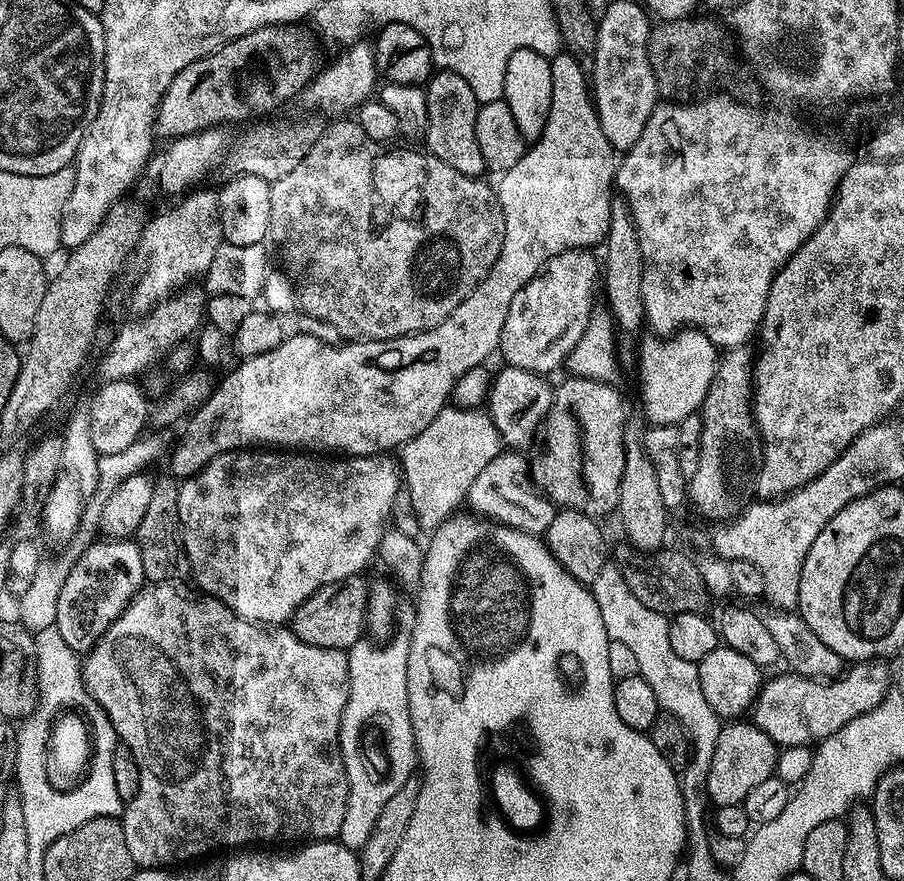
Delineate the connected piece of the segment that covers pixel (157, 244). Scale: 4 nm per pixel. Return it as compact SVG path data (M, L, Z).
M201 187L199 190L192 190L179 201L177 208L164 212L156 221L145 223L144 233L140 236L140 242L134 251L134 264L140 267L140 277L132 288L133 313L147 314L159 305L161 300L168 299L177 290L183 289L185 285L195 276L203 277L214 259L214 252L222 243L220 234L220 198L215 191Z

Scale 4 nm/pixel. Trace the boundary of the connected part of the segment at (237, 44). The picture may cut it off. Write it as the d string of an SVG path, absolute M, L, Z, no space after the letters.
M271 24L265 28L254 30L250 34L242 34L230 42L226 42L218 50L208 56L198 58L186 70L182 70L170 82L166 94L162 94L162 102L156 111L156 130L161 137L175 138L189 136L207 128L229 126L235 120L246 120L252 112L268 112L287 100L301 95L309 82L316 76L318 65L304 32L296 24Z

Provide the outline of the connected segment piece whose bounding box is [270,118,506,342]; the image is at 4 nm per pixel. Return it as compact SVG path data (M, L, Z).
M336 118L333 120L336 121L329 128L327 125L321 131L314 146L310 146L306 158L302 158L302 162L298 162L298 166L294 166L294 170L290 170L290 174L271 181L270 240L272 244L276 243L276 248L280 251L281 265L279 267L287 277L293 291L296 292L299 311L303 315L330 322L340 332L341 337L348 342L393 340L399 336L412 336L415 332L430 330L443 322L457 308L458 302L462 302L462 298L469 296L474 290L474 286L478 286L478 282L482 282L482 278L486 278L490 266L494 266L494 262L502 250L502 242L506 238L506 218L502 214L502 206L496 197L495 187L491 183L488 185L487 179L484 178L458 174L458 170L448 172L448 176L444 176L444 180L452 180L452 192L448 192L448 184L444 184L444 224L428 224L428 228L432 228L432 232L424 232L424 228L404 228L404 236L380 236L380 240L376 240L376 236L372 236L372 232L368 232L368 160L372 160L372 156L376 156L376 148L372 148L372 140L366 138L362 126L356 123L355 119Z

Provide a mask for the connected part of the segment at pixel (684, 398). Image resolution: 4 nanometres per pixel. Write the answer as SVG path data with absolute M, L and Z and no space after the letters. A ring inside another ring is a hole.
M688 327L673 333L670 339L657 338L648 334L640 344L640 404L652 424L679 425L686 418L697 415L710 390L718 363L718 349L715 344L696 328Z

